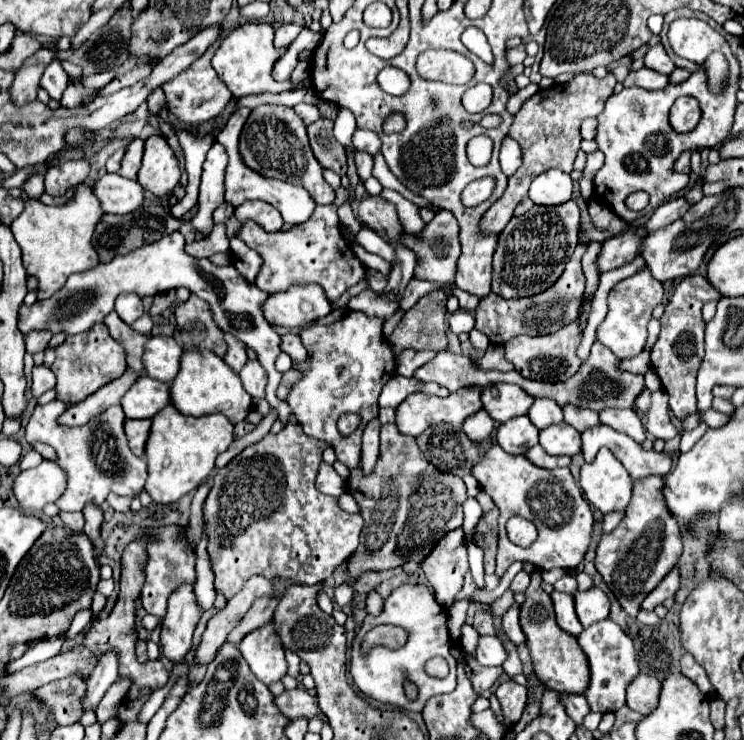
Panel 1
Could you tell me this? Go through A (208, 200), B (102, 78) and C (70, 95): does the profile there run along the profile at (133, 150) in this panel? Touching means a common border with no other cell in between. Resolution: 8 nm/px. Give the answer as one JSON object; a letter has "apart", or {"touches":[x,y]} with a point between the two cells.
{"A":"apart","B":"apart","C":"apart"}

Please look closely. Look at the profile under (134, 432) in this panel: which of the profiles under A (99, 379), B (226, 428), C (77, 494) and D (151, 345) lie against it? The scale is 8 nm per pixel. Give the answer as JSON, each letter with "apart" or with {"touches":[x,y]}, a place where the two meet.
{"A":"apart","B":{"touches":[146,438]},"C":{"touches":[127,443]},"D":"apart"}

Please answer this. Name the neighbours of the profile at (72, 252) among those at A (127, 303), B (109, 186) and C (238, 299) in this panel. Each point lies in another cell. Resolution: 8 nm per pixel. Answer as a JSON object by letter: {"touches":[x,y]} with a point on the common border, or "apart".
{"A":"apart","B":{"touches":[97,200]},"C":{"touches":[67,279]}}

